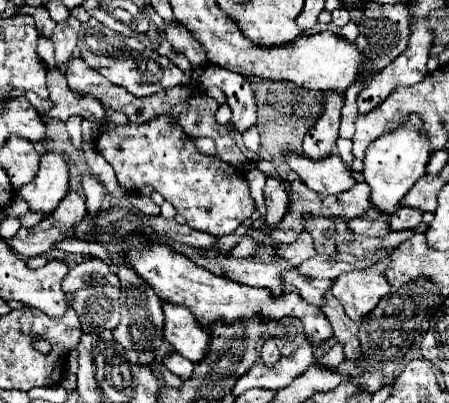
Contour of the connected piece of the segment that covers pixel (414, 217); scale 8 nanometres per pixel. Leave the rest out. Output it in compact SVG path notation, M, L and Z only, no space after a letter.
M399 207L397 215L391 215L389 227L391 231L403 231L403 229L415 229L421 223L421 211Z

